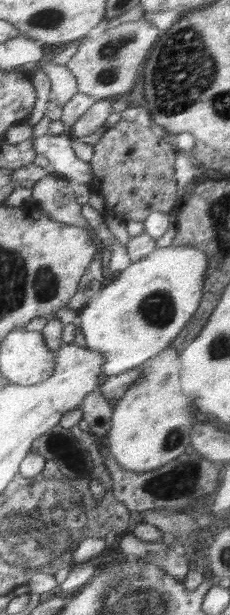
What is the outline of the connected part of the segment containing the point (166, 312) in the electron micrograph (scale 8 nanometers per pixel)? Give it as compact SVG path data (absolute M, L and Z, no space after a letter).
M193 246L156 247L149 256L134 262L96 298L79 313L78 323L85 335L89 348L105 353L107 364L104 372L109 377L117 377L128 370L138 369L150 358L157 356L162 350L171 346L177 334L193 318L203 296L207 258L203 250L195 250Z

